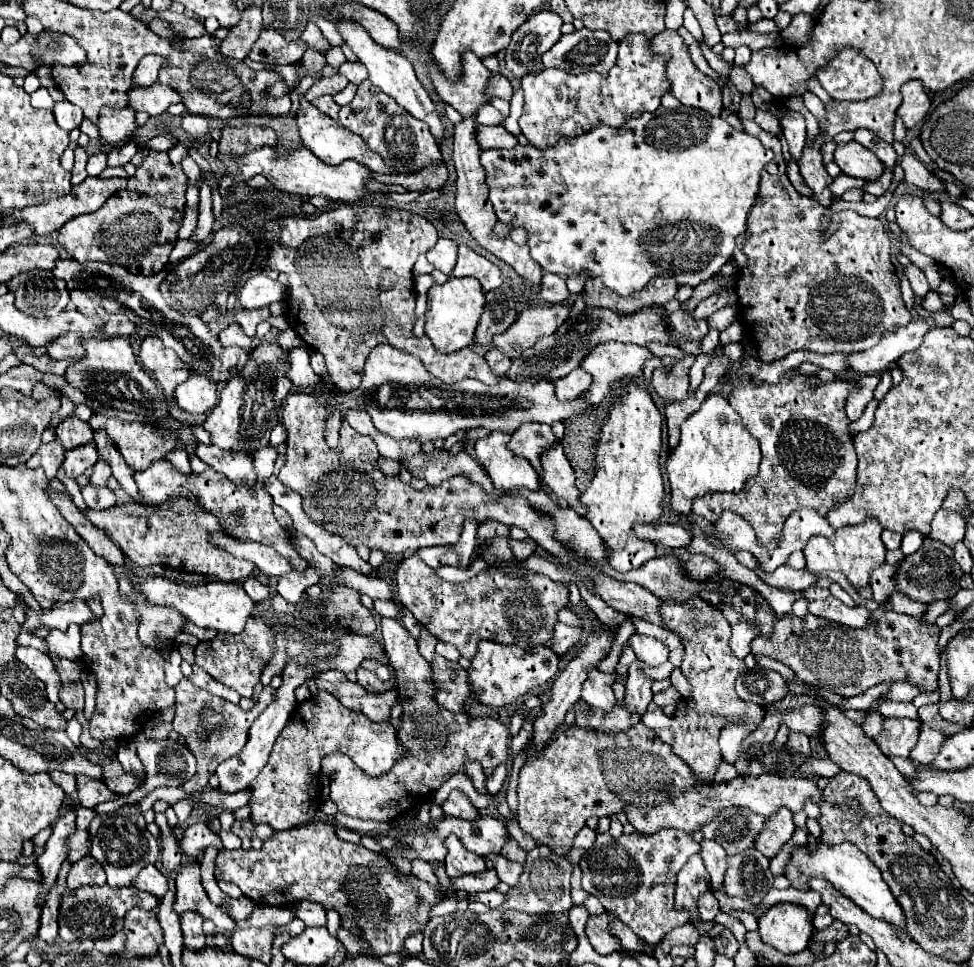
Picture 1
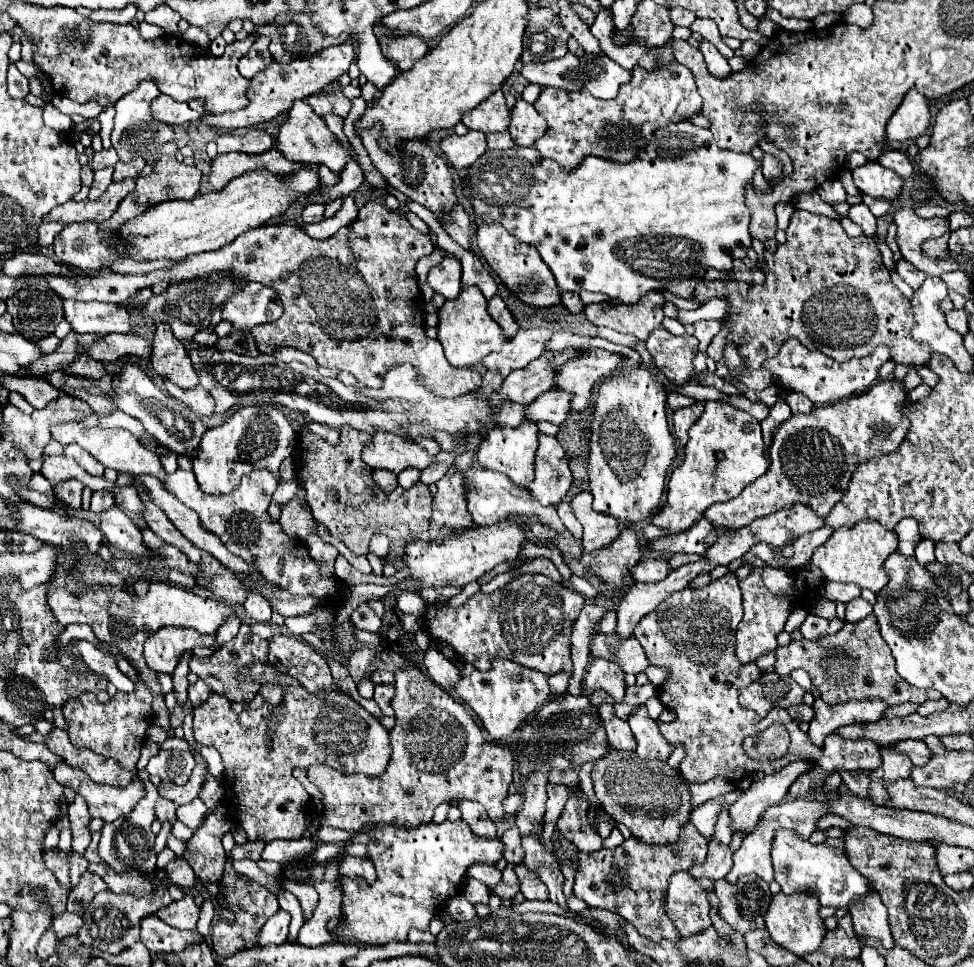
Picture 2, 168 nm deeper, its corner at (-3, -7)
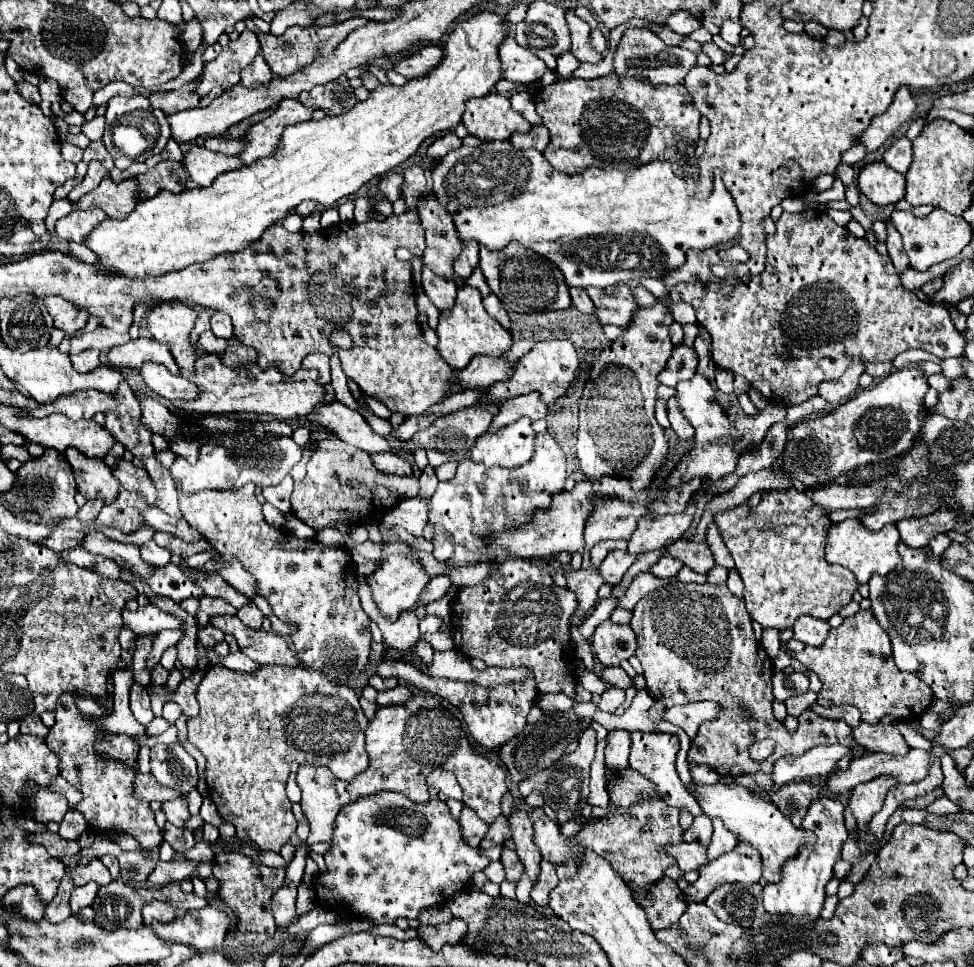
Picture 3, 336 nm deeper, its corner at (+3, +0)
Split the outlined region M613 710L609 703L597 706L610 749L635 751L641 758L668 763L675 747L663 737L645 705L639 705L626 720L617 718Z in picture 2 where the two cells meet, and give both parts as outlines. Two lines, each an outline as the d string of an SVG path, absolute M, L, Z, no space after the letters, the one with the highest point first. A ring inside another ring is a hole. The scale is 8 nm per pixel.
M601 703L597 706L597 711L601 717L603 727L605 727L607 742L610 749L616 751L635 751L637 744L635 735L626 720L614 714L613 705Z
M639 705L636 712L631 713L626 721L636 738L637 755L644 759L668 763L675 747L663 737L657 726L657 720L650 718L645 705Z

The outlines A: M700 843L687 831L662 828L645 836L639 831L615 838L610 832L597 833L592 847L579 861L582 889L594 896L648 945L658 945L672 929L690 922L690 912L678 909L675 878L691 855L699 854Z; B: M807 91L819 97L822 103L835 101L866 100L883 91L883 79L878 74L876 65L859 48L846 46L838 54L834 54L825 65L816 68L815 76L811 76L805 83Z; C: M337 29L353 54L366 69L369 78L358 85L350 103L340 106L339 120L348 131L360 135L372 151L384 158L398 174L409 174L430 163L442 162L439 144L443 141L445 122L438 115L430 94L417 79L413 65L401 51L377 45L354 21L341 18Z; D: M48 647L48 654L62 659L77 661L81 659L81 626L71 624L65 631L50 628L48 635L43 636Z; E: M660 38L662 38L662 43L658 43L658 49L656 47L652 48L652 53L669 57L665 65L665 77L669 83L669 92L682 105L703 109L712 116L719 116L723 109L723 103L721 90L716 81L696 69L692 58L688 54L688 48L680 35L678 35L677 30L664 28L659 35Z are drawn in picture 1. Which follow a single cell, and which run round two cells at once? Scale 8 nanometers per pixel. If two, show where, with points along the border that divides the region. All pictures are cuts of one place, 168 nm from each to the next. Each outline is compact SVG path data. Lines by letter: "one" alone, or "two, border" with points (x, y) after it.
A: one
B: two, border (815, 76), (822, 88), (831, 99)
C: two, border (369, 78), (407, 112), (421, 119), (427, 125), (433, 139), (438, 144)
D: one
E: one

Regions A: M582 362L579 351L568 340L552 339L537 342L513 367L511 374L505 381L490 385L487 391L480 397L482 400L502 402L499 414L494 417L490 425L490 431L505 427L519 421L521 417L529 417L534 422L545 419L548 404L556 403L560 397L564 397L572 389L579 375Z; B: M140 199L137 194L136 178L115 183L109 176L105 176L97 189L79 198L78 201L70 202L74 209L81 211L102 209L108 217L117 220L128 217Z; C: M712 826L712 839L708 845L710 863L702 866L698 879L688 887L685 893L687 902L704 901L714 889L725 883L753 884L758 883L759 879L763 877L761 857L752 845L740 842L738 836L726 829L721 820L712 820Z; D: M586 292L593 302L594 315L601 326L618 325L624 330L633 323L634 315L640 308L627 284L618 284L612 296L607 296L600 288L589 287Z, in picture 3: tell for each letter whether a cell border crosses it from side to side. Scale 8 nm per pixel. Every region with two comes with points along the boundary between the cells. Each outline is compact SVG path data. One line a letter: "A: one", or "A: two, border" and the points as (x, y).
A: two, border (502, 403), (510, 396), (537, 391), (547, 404)
B: one
C: two, border (739, 841), (731, 850), (710, 860)
D: one

